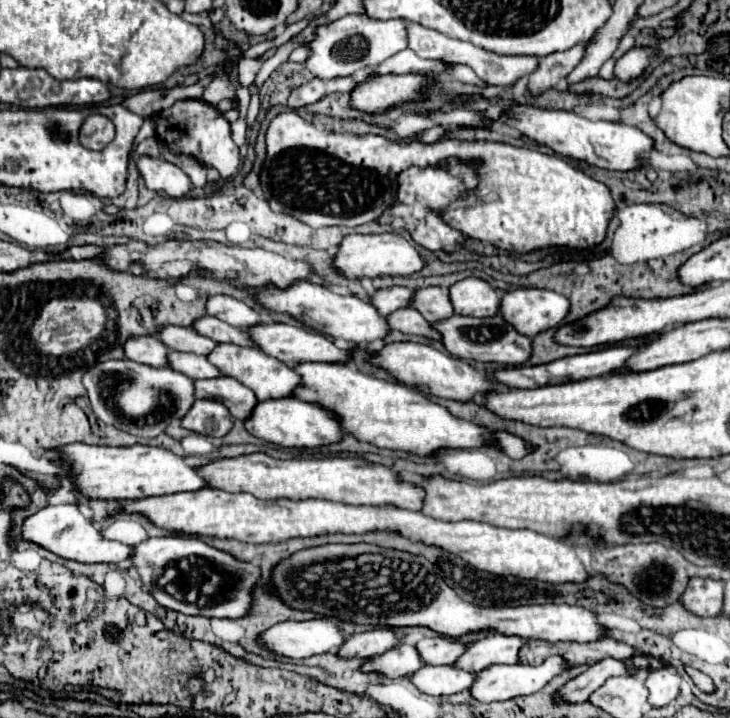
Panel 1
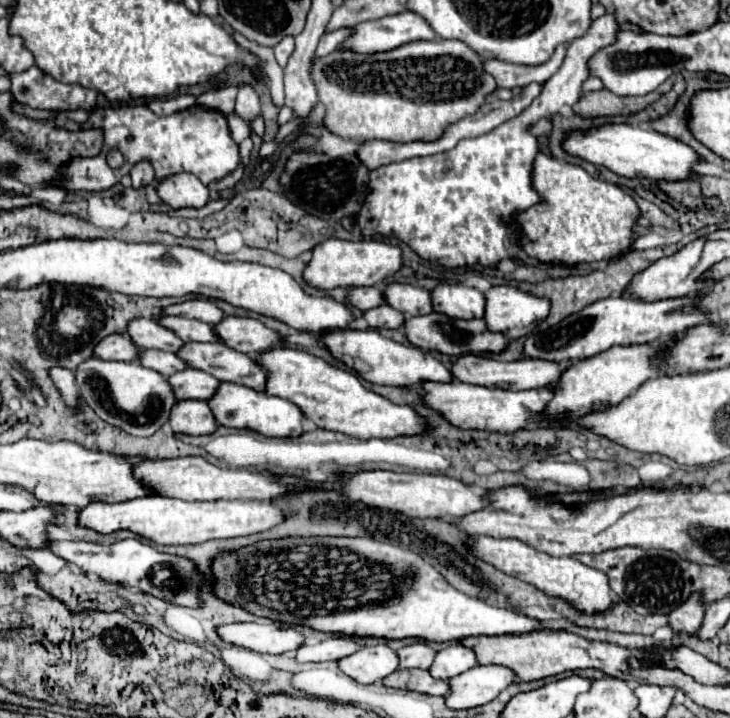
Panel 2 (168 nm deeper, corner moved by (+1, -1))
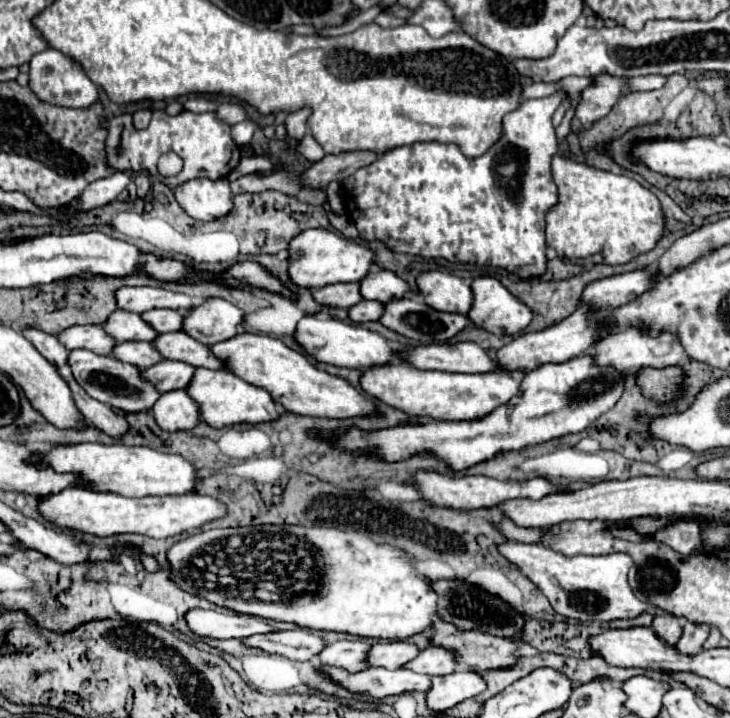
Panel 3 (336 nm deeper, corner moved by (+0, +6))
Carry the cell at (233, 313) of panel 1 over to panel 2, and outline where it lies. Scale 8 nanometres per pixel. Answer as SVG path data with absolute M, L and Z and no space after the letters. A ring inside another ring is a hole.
M191 299L191 301L183 301L183 303L175 303L169 307L161 309L163 315L181 315L181 317L189 317L189 319L197 319L209 325L219 323L225 313L221 309L217 309L211 301L207 299Z

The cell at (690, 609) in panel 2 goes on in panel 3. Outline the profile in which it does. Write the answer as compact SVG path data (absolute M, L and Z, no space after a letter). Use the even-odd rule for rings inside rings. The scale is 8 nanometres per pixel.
M656 614L652 622L652 630L668 644L676 644L682 634L682 622L672 614Z

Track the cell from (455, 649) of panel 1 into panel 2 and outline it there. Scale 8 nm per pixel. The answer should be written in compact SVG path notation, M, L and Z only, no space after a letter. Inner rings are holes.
M413 643L409 647L395 651L399 657L399 669L429 669L431 661L435 659L435 651L427 643Z

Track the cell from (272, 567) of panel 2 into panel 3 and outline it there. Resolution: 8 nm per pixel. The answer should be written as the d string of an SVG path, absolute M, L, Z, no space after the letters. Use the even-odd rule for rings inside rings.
M290 524L216 528L176 542L168 550L168 560L172 564L172 580L182 590L240 614L294 622L302 628L346 632L360 638L402 640L430 630L432 622L440 620L436 614L438 594L432 590L430 580L418 572L416 560L398 546L378 544L360 532Z

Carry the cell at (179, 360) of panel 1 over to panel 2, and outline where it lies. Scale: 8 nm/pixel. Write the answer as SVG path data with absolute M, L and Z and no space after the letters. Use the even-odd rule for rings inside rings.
M143 349L137 355L137 361L143 367L149 367L149 369L153 369L165 377L187 367L187 363L181 361L179 357L175 357L175 353L167 353L167 351L159 351L159 349Z

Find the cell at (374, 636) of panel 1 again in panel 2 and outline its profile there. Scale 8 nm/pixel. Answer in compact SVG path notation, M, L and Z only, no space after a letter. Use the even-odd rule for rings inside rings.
M329 637L325 641L315 643L315 645L303 643L295 651L295 659L299 663L309 663L309 661L339 661L339 657L347 657L347 655L359 651L359 649L361 647L355 645L347 637Z

